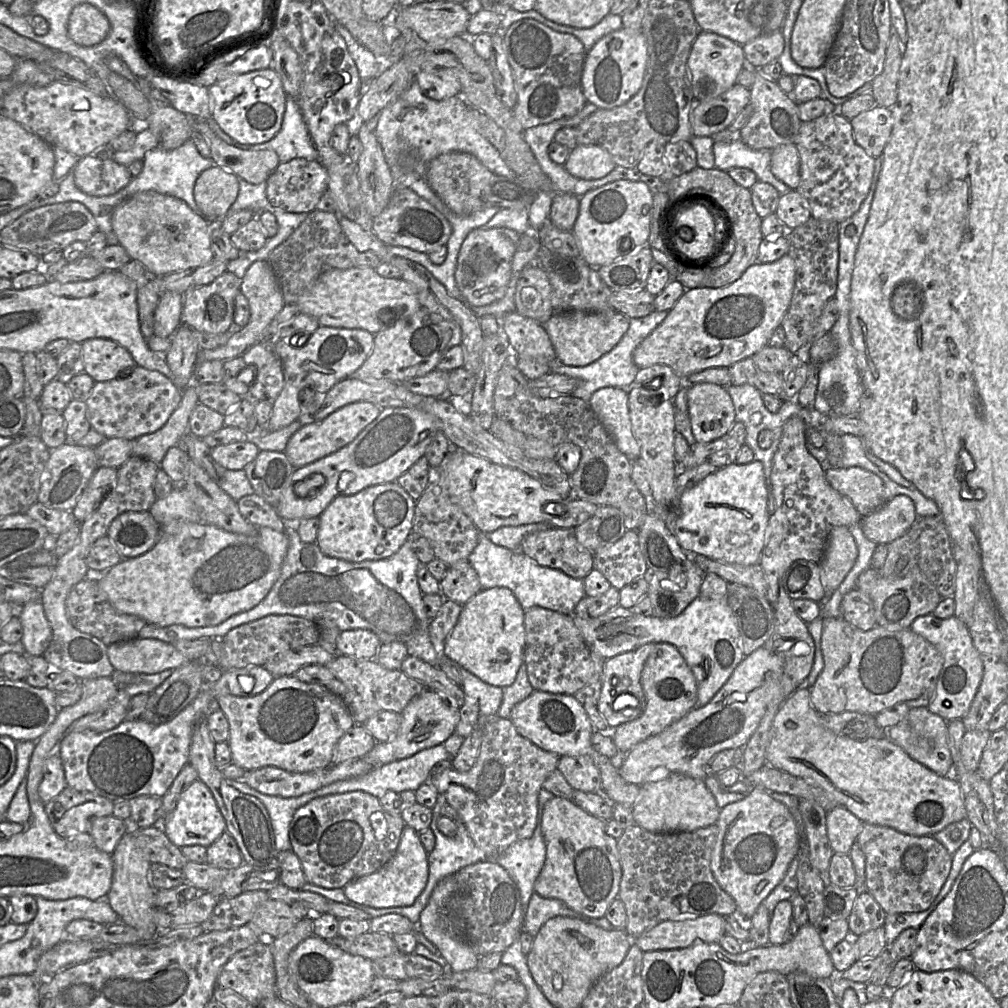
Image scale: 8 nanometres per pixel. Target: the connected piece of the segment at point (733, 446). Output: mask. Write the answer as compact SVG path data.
M735 421L731 429L721 438L709 443L695 442L681 464L676 464L675 478L682 472L702 464L711 464L718 469L735 463L737 455L745 445L746 428L743 423Z

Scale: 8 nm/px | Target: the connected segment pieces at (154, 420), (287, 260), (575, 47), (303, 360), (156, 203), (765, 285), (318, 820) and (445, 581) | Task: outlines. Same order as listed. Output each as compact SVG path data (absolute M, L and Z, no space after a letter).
M135 365L117 375L118 379L95 382L85 400L86 417L92 429L108 438L135 440L162 428L182 400L182 390L164 374Z
M315 210L309 213L308 217L300 226L277 246L266 260L271 266L282 291L285 304L295 304L301 295L308 292L317 279L325 271L338 268L349 269L355 267L372 267L376 269L382 260L372 252L359 252L345 235L337 217L332 212Z
M534 19L513 23L504 34L504 49L513 70L518 101L513 113L524 130L578 114L587 103L582 91L582 72L587 52L574 35L552 30Z
M319 326L299 347L291 346L291 337L274 343L281 358L284 387L274 403L269 421L261 430L277 431L298 420L302 413L299 393L304 388L315 391L314 401L303 402L303 413L316 412L325 400L326 393L339 381L350 377L366 361L374 346L374 334L364 329L343 329Z
M155 191L138 193L113 212L116 240L132 260L143 264L156 277L205 266L214 260L211 249L212 223L195 213L182 200Z
M785 254L771 263L756 262L738 280L726 287L686 289L664 321L634 350L633 362L639 369L656 364L667 365L685 381L691 374L704 369L729 367L745 358L753 357L769 344L773 331L782 324L792 299L795 276L795 262L789 254Z
M351 791L316 797L299 807L289 825L289 840L308 883L326 889L343 889L350 881L377 871L390 860L405 826L400 814L392 815L382 808L379 798L364 791Z
M468 560L459 561L447 568L440 583L440 593L445 599L464 605L482 590L479 577Z

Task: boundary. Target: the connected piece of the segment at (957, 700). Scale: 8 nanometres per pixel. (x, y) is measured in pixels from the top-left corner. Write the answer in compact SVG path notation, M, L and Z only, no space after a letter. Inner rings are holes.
M931 613L917 617L911 629L932 643L944 659L936 690L928 709L947 722L962 719L968 713L983 677L983 662L967 625L954 615L940 619Z

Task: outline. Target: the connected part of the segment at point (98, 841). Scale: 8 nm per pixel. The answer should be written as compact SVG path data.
M110 815L95 818L92 821L89 834L99 850L112 854L128 829L128 821Z

